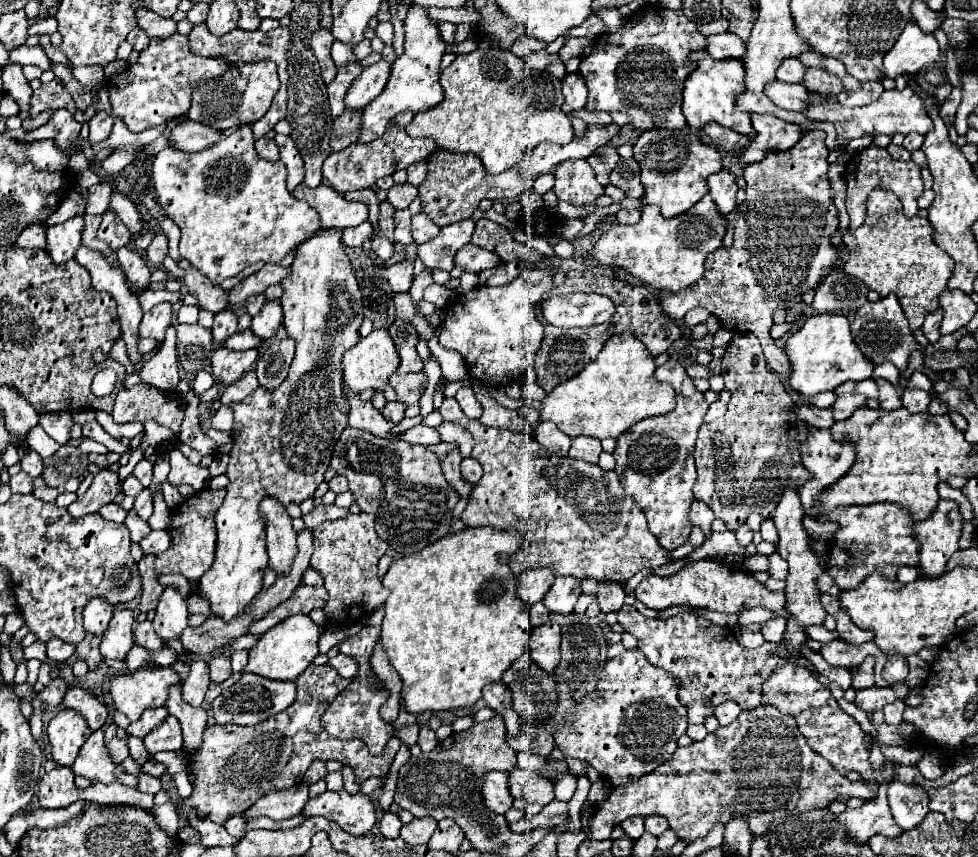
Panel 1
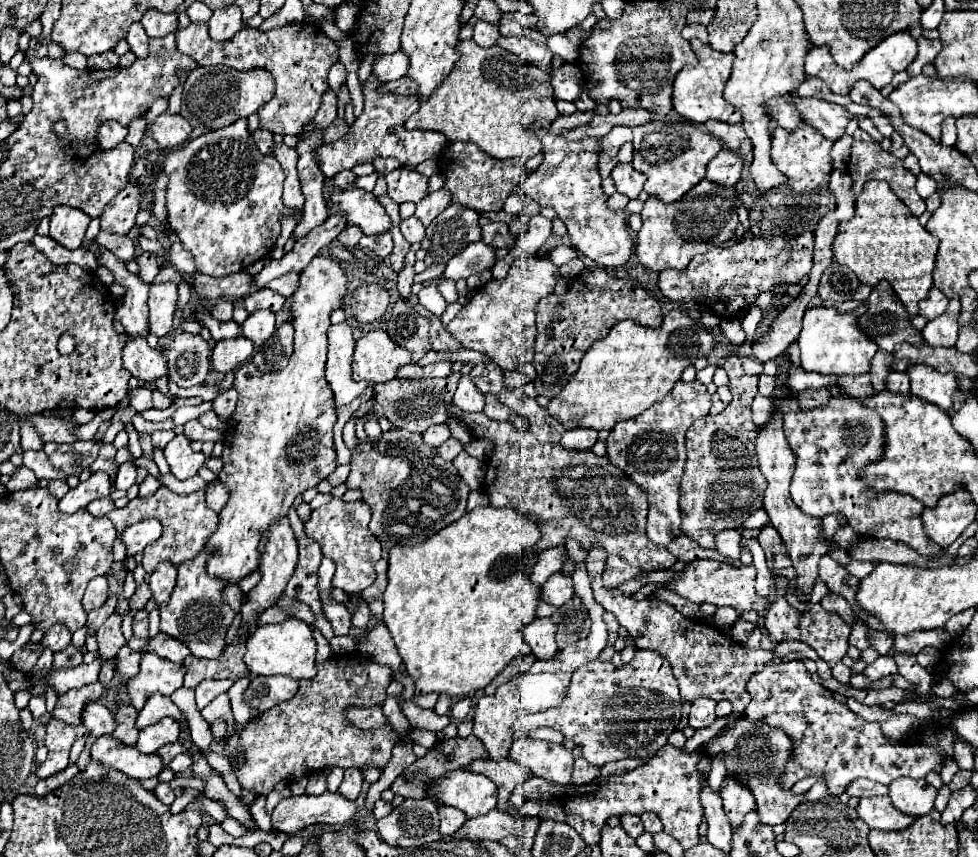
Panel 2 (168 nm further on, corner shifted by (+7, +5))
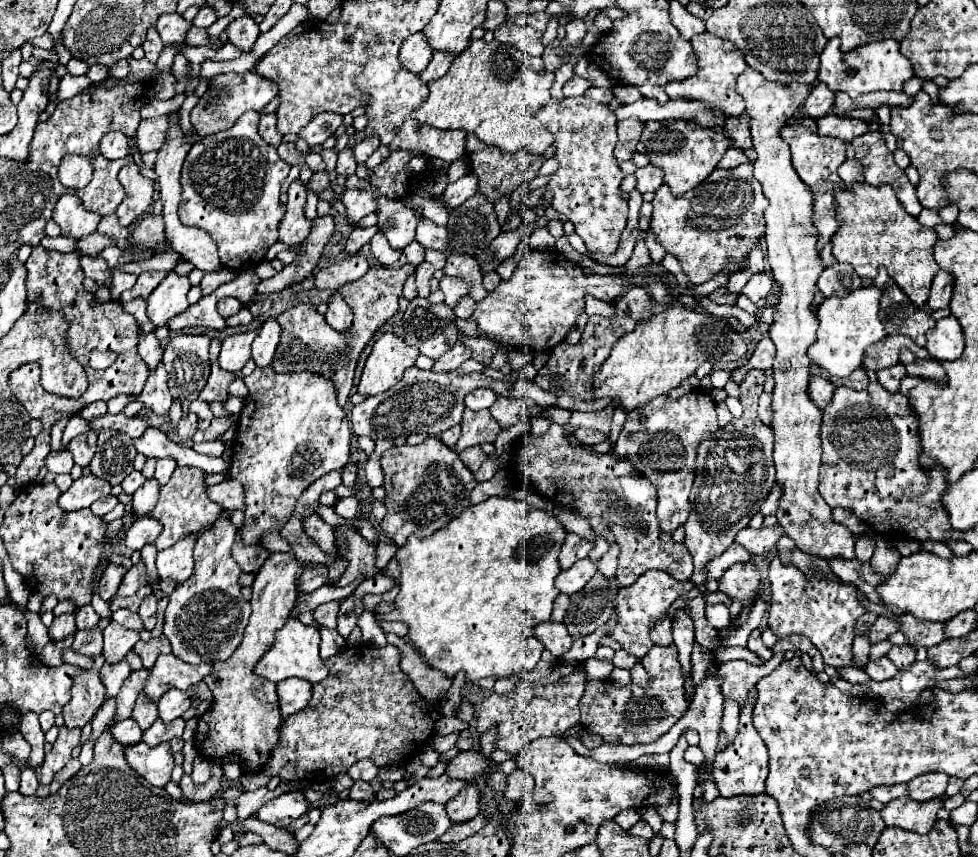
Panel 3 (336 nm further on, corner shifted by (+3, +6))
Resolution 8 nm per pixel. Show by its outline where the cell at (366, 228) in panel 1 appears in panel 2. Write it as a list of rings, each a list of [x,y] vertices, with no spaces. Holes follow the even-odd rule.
[[[348,226],[340,236],[338,236],[338,242],[346,248],[354,248],[358,244],[358,240],[362,238],[362,230],[358,230],[358,226]]]

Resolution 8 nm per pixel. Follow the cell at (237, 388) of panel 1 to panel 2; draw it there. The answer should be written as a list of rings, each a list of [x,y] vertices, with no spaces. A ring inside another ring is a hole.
[[[230,388],[230,390],[222,392],[222,394],[214,400],[214,412],[218,414],[218,418],[220,418],[222,422],[230,420],[232,412],[234,412],[234,408],[236,408],[236,396],[238,396],[238,392],[236,392],[234,388]]]

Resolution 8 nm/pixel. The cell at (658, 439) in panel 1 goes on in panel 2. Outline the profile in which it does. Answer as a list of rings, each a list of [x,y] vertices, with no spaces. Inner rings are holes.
[[[680,380],[680,382],[676,382],[672,392],[662,402],[656,402],[654,406],[650,406],[648,410],[644,410],[636,418],[618,422],[610,430],[610,436],[606,438],[606,450],[608,450],[610,462],[616,468],[620,468],[634,484],[642,486],[642,490],[646,490],[646,494],[648,494],[650,510],[648,510],[646,534],[658,546],[668,546],[670,540],[674,540],[676,536],[682,534],[680,532],[680,502],[678,500],[680,500],[680,478],[682,478],[684,464],[686,464],[684,434],[698,418],[704,418],[710,412],[710,406],[712,406],[712,396],[708,394],[704,384],[700,384],[700,382],[682,382]]]

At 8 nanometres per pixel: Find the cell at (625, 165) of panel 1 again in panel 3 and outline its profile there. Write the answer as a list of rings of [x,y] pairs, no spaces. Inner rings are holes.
[[[654,165],[640,167],[640,169],[636,169],[634,175],[636,175],[636,189],[640,193],[656,191],[662,185],[662,169],[658,169]]]

